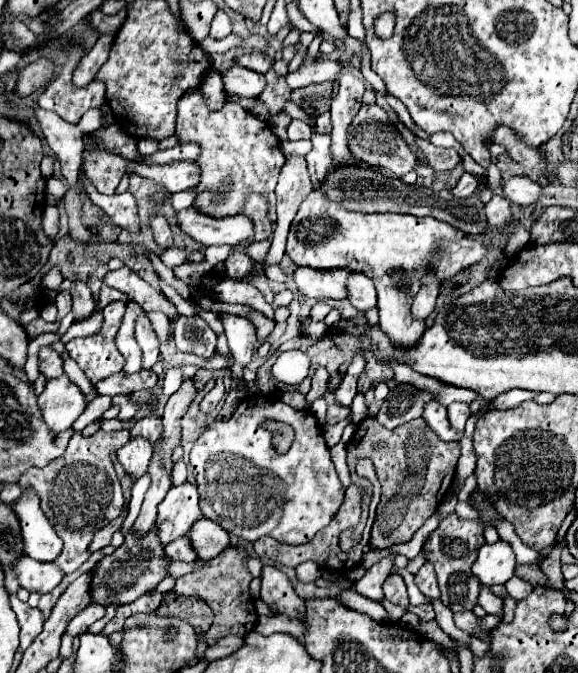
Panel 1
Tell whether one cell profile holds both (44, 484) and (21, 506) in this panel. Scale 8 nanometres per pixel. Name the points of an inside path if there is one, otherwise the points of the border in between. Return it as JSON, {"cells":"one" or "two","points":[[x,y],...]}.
{"cells":"two","points":[[23,492],[29,489],[39,497],[41,510],[47,517],[47,520],[50,520],[50,523],[55,527],[55,532],[61,538],[62,543]]}

